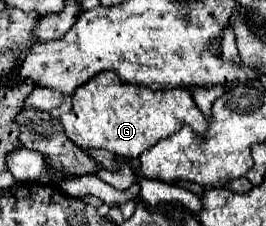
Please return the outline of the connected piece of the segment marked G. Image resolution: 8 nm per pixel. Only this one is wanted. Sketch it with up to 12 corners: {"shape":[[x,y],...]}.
{"shape":[[103,71],[61,115],[67,137],[137,159],[207,117],[191,91]]}

